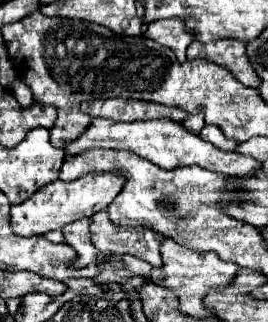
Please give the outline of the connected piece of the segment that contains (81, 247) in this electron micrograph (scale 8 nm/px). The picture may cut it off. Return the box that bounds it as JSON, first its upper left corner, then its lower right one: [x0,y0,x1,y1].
[62,218,104,266]

